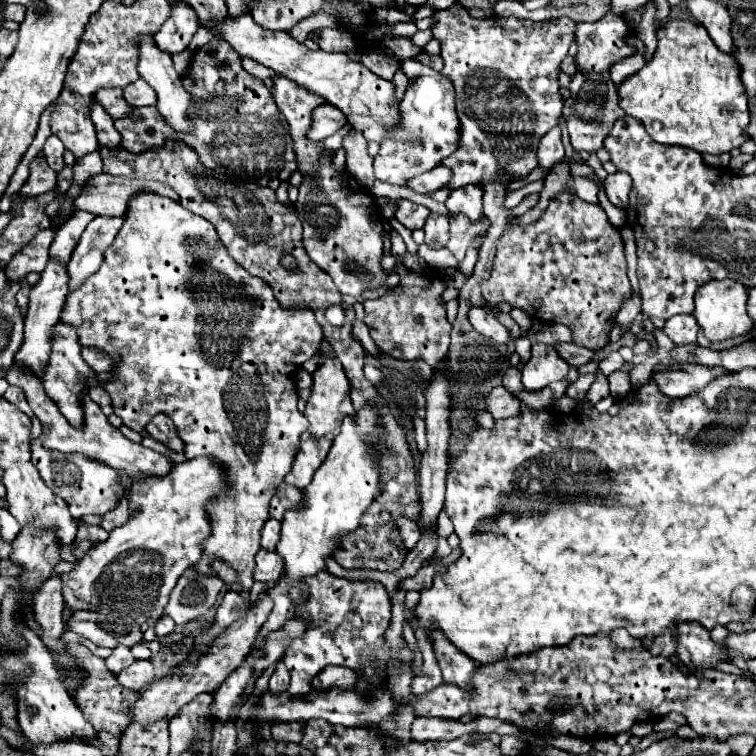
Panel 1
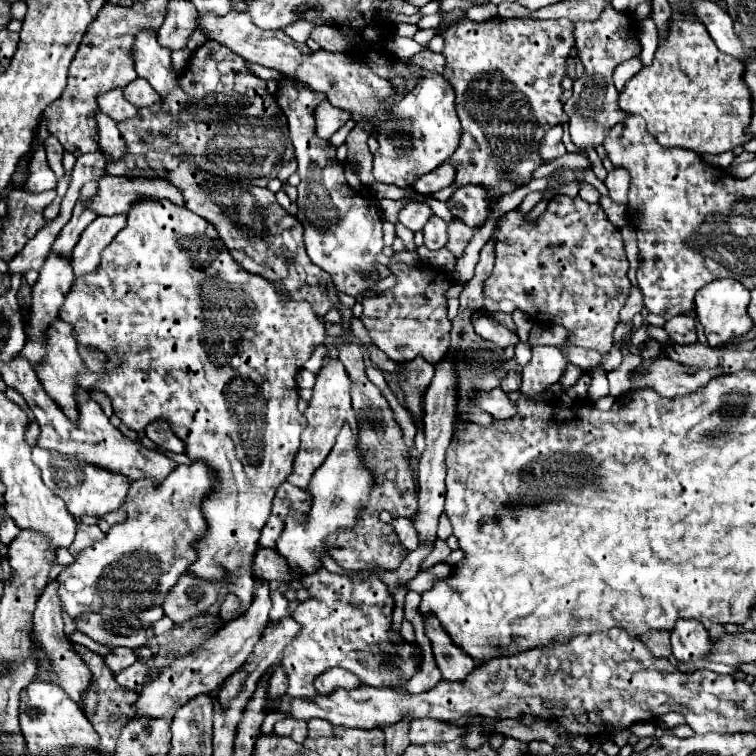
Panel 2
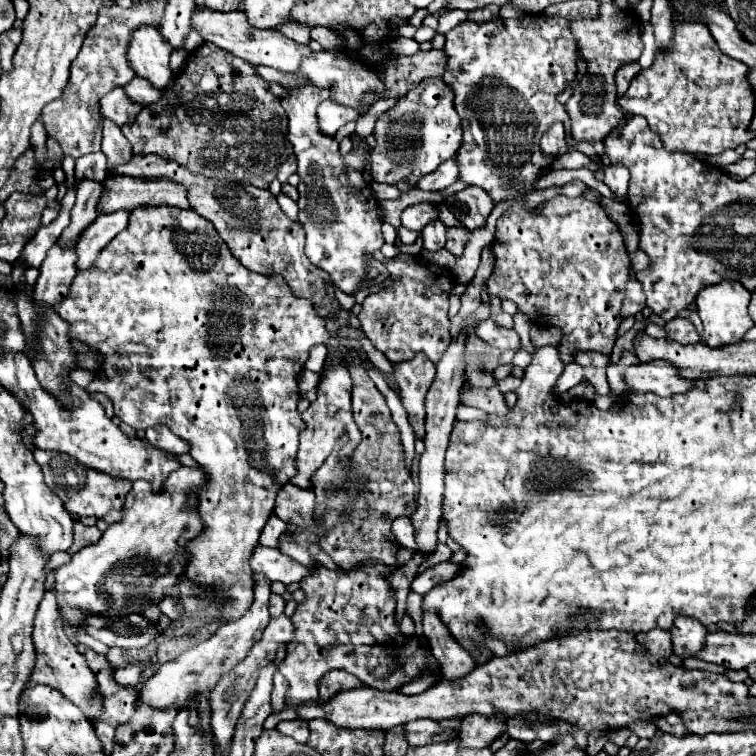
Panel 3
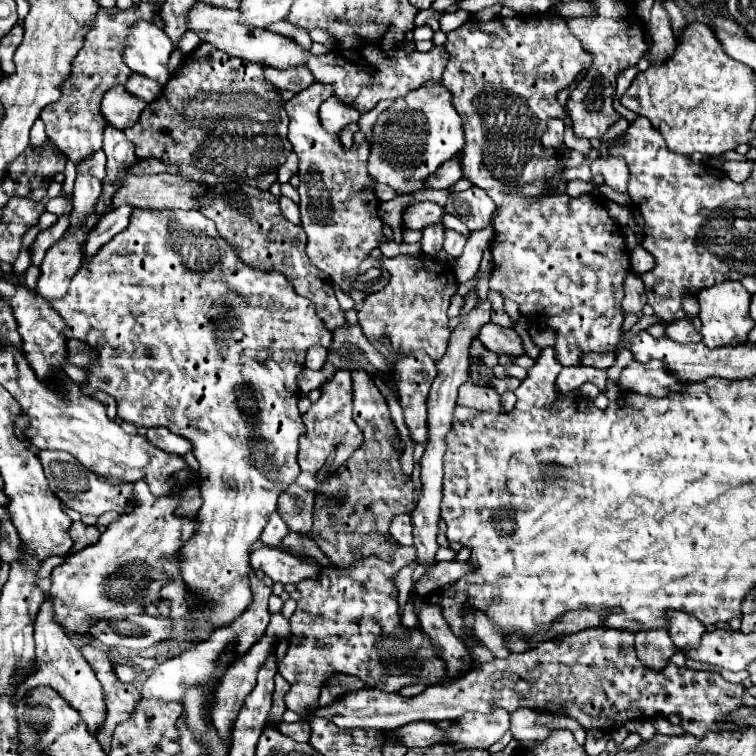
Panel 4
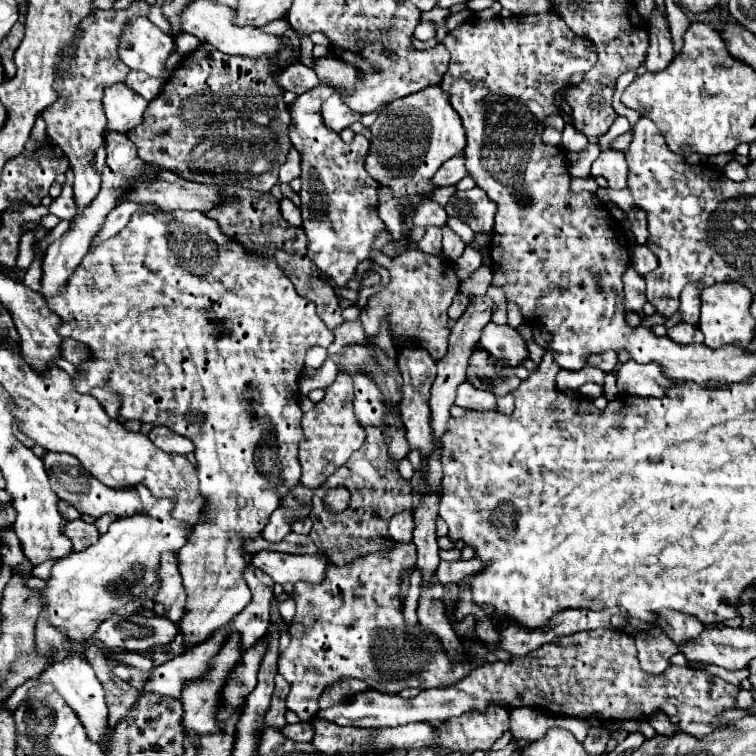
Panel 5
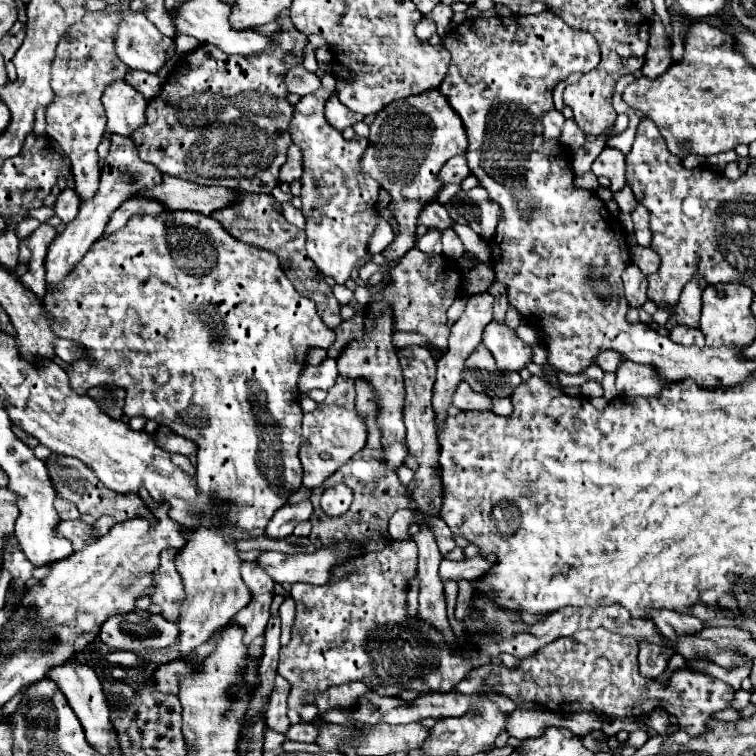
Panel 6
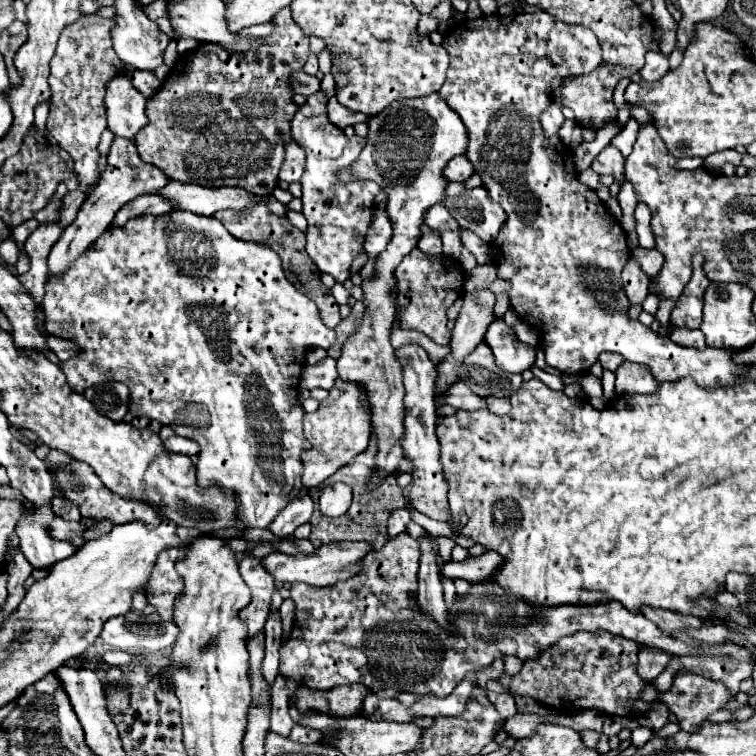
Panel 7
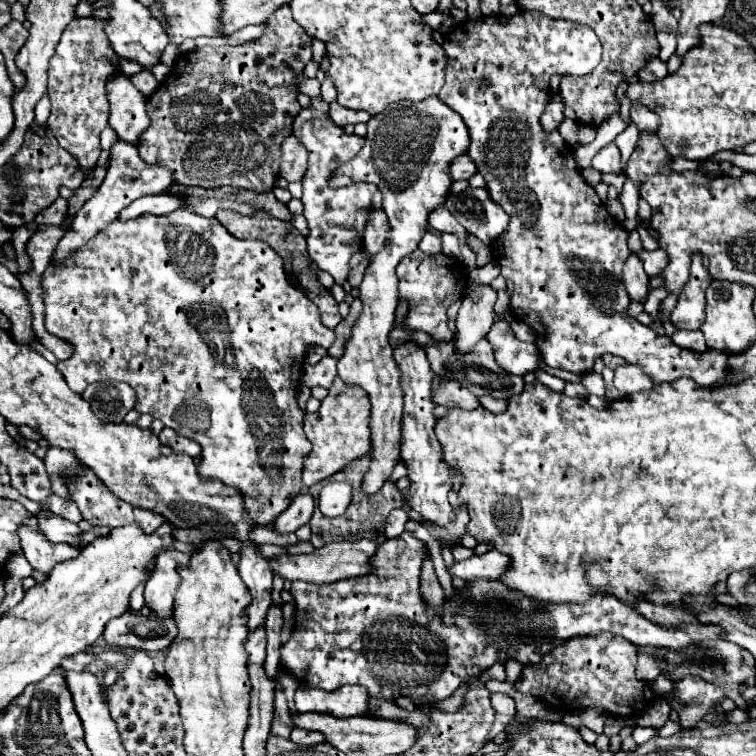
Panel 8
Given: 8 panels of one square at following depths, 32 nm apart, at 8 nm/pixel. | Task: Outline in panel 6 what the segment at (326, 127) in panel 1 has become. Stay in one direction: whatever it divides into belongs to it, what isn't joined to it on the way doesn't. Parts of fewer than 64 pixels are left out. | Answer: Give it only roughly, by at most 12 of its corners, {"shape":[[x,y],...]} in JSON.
{"shape":[[336,94],[324,104],[324,116],[340,132],[364,116],[344,108]]}

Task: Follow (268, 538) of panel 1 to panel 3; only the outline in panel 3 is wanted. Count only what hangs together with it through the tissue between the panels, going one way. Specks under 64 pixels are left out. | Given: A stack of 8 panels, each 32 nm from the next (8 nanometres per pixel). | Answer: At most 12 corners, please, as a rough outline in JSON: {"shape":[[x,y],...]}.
{"shape":[[272,514],[262,530],[259,543],[278,548],[286,522]]}

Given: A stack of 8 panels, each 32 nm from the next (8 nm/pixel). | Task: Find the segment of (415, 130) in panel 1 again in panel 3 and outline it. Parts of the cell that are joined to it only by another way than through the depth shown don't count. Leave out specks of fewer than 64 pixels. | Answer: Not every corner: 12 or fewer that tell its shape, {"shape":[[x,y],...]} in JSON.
{"shape":[[424,80],[376,120],[372,178],[402,192],[462,144],[452,90]]}

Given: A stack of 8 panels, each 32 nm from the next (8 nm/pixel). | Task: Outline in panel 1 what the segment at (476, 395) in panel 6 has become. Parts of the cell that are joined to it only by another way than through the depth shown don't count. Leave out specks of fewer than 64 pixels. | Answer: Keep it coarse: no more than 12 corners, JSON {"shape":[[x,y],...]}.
{"shape":[[502,385],[486,396],[495,420],[520,416],[520,398]]}

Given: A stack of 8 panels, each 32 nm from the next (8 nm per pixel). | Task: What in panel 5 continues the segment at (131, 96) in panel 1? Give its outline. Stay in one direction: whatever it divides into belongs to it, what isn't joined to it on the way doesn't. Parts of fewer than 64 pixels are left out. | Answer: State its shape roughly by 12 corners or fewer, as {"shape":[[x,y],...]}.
{"shape":[[130,72],[126,86],[144,100],[160,94],[162,80]]}

